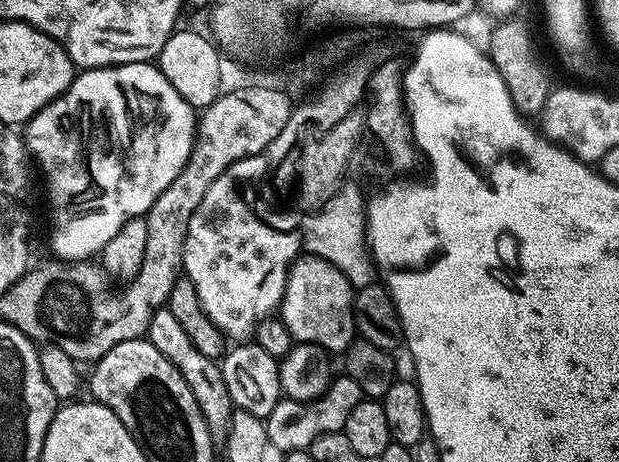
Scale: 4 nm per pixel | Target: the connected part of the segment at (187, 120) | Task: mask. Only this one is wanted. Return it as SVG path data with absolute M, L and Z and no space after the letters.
M131 62L121 66L100 66L97 70L81 69L72 79L68 86L68 91L59 94L46 108L42 108L23 127L22 137L27 153L31 155L40 165L40 170L44 173L44 186L48 189L48 206L52 209L52 250L61 263L82 262L99 255L106 244L110 244L110 239L116 235L118 228L126 224L131 218L139 218L147 215L149 208L170 188L170 184L179 174L184 171L188 164L188 157L192 151L192 143L196 141L196 124L198 121L197 111L178 92L174 92L174 84L162 76L159 65L152 62Z

